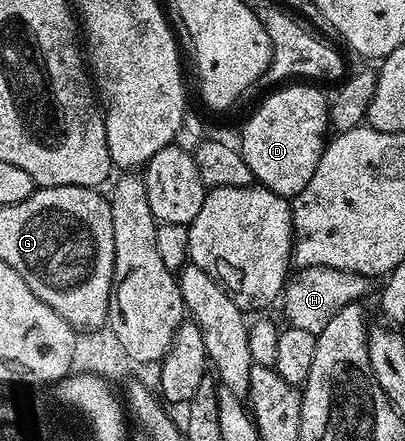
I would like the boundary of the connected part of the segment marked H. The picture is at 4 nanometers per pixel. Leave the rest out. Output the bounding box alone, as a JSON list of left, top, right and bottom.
[281,267,373,335]

